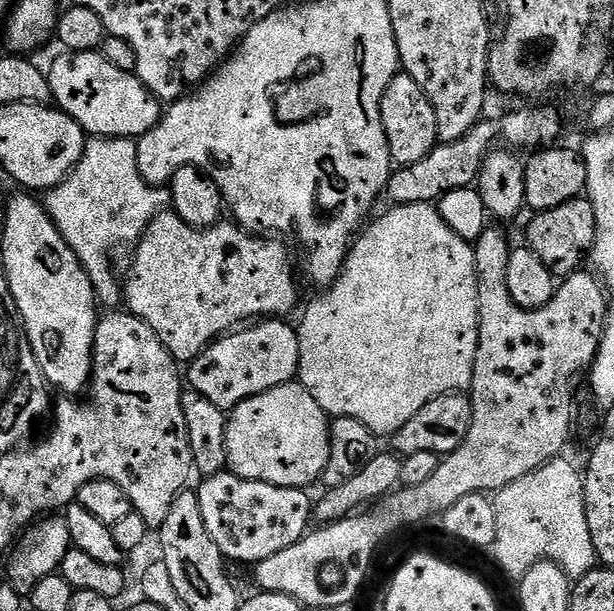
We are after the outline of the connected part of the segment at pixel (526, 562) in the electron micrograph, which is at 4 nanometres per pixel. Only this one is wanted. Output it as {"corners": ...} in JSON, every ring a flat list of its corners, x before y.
{"corners":[[556,458,543,464,537,470,525,474,525,478,517,478,509,486,494,493,497,510,497,538,493,555,495,560,514,578,522,578,534,564,542,560,550,560,558,564,568,577,578,578,596,567,597,557,593,538,589,534,589,522,585,518,585,498,583,497,583,476,567,461,567,458]]}

